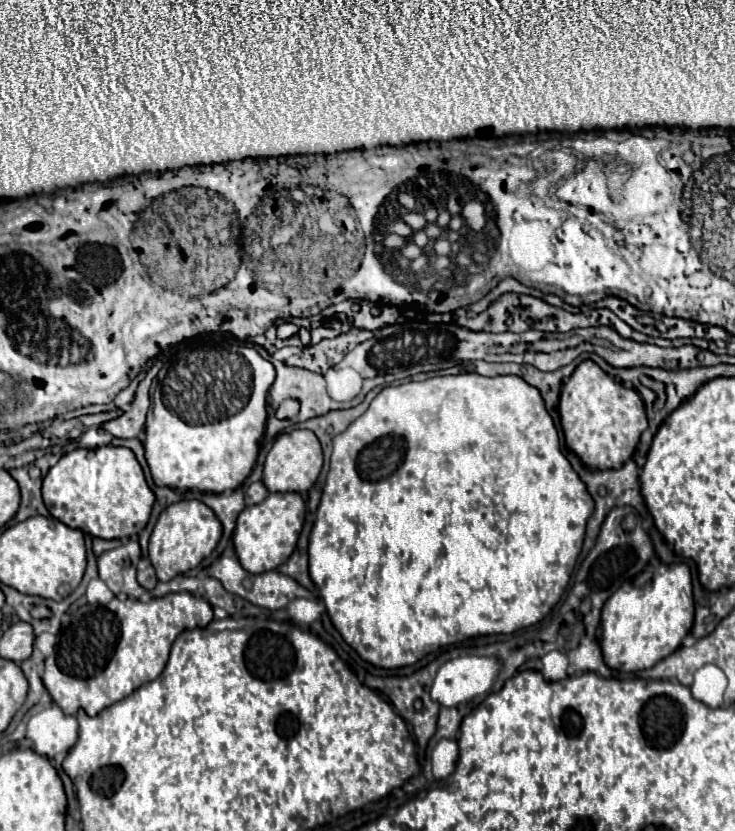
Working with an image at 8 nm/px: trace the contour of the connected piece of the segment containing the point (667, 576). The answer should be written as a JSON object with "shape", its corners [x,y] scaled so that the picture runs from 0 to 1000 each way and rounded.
{"shape":[[[912,677],[879,682],[871,692],[852,699],[819,733],[819,786],[827,803],[841,807],[871,807],[890,803],[898,793],[912,788],[928,769],[939,762],[944,750],[944,718],[941,718],[941,690],[933,677]]]}

